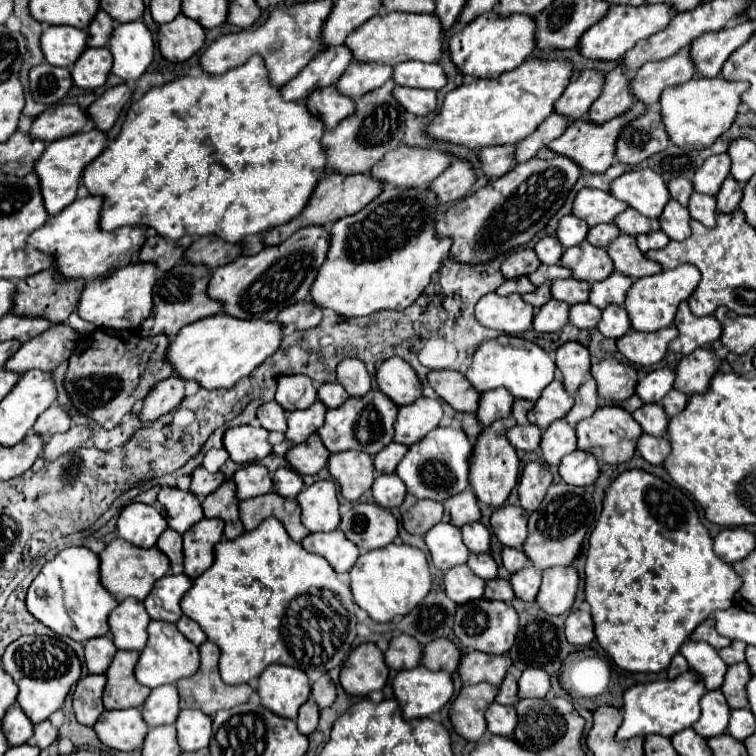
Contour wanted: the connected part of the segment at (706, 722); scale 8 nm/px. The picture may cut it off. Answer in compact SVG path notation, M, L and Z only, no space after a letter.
M711 690L701 698L701 718L693 724L693 730L703 738L713 738L725 732L729 722L729 706L721 690Z

